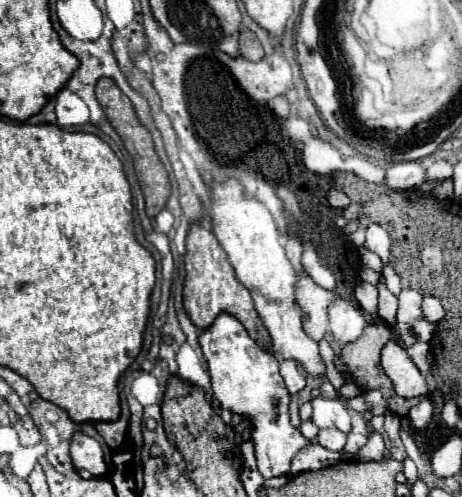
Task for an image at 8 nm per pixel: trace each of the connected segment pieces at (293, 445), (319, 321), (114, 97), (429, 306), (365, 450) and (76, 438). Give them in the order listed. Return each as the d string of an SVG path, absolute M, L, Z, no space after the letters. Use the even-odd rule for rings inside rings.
M221 312L209 328L199 332L199 344L207 360L213 396L221 402L221 408L247 414L253 420L251 438L255 442L257 468L263 478L269 480L287 474L293 456L307 446L309 440L289 424L289 392L279 374L277 358L259 348L245 326L227 312Z
M307 270L297 272L297 276L299 280L295 284L295 298L303 312L303 330L311 340L321 342L323 328L327 326L327 308L337 300L337 294L317 286Z
M99 78L97 82L97 100L99 104L103 106L103 112L105 116L109 118L111 126L115 128L115 132L119 134L119 138L123 138L123 146L125 150L131 154L133 158L133 166L135 166L135 172L137 172L137 178L139 178L139 184L141 184L141 190L143 190L143 196L145 196L145 210L147 210L147 216L149 218L155 218L167 204L167 198L171 194L171 188L169 188L169 178L167 178L167 172L159 160L159 156L155 154L155 148L153 148L153 140L151 140L151 134L139 124L139 120L135 118L135 110L129 102L129 98L115 86L115 82L111 82L111 78Z
M425 296L423 298L423 314L425 314L425 320L431 322L431 324L439 324L445 316L445 308L441 306L441 302L433 296Z
M371 434L369 436L369 442L355 454L359 462L369 462L369 460L379 460L383 458L383 438L379 434Z
M75 432L71 438L69 452L71 452L75 468L83 468L93 476L103 476L107 472L101 444L95 438L83 432Z

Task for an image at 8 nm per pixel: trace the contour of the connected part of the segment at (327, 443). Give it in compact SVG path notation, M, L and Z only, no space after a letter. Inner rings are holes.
M325 428L325 430L319 432L317 442L319 442L323 448L327 448L327 450L339 452L339 450L343 450L343 446L347 444L347 434L341 432L341 430L335 430L335 428Z

